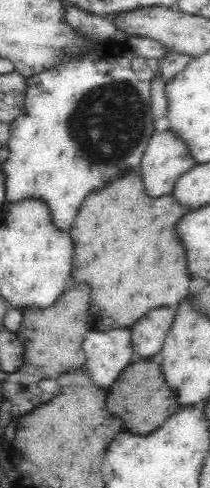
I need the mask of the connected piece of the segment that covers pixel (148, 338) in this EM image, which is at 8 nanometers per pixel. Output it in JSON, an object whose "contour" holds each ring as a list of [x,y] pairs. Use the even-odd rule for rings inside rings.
{"contour":[[[155,308],[133,325],[131,350],[133,359],[141,362],[158,359],[167,334],[173,326],[176,312],[169,308]]]}

